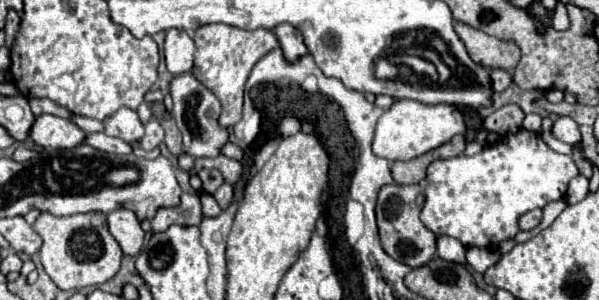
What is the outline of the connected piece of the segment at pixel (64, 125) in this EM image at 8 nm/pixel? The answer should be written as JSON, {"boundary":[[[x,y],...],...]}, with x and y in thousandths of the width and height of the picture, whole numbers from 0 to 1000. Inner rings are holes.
{"boundary":[[[65,383],[58,390],[58,423],[52,423],[48,457],[58,470],[58,483],[75,497],[119,497],[139,477],[142,443],[115,397]]]}

